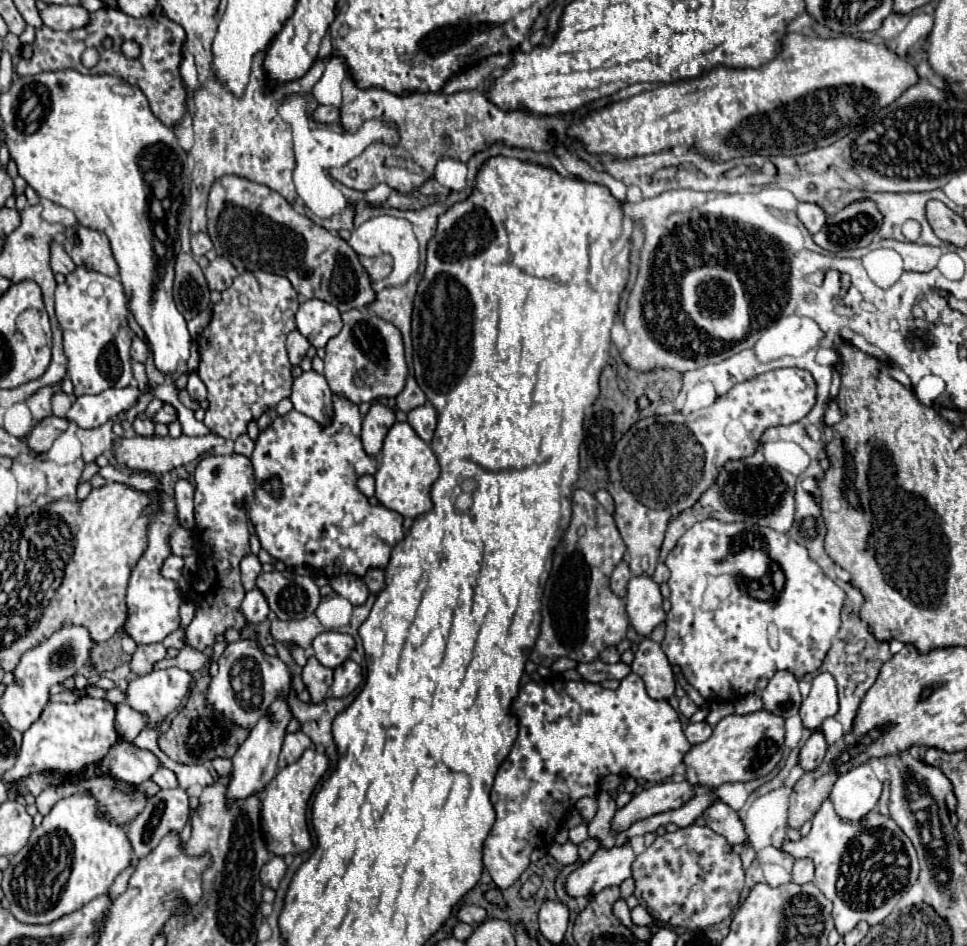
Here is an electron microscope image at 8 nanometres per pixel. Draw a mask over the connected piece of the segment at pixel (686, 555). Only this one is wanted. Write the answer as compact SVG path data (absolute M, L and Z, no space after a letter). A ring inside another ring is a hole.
M701 520L697 524L693 524L681 538L679 542L675 544L675 548L669 552L667 560L665 560L671 576L667 580L669 588L671 588L671 610L667 612L667 626L665 626L665 638L661 642L661 648L663 652L667 654L667 660L669 664L673 666L679 666L683 678L709 702L717 702L717 700L729 700L729 702L735 702L747 694L759 694L765 684L773 678L773 674L777 670L785 670L789 668L797 678L803 678L803 674L807 672L815 672L819 666L821 666L821 660L825 658L825 652L829 650L829 644L833 640L833 636L837 634L839 626L841 626L841 618L839 618L839 612L841 612L841 606L843 606L843 600L845 600L845 592L829 578L825 576L825 572L819 568L817 562L813 562L807 554L807 550L803 546L799 546L795 540L787 538L785 534L781 532L775 532L771 528L763 528L763 526L757 526L757 524L751 524L751 522L733 522L733 524L727 524L727 522L721 522L721 520Z

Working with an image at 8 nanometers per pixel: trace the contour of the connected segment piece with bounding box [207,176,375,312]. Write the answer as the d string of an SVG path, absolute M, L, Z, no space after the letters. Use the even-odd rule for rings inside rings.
M223 176L213 184L209 194L209 206L207 206L207 234L213 242L213 250L217 256L227 258L237 272L247 270L263 270L273 272L279 276L289 278L293 288L299 292L301 298L319 298L339 308L339 312L347 312L351 308L365 308L369 302L375 300L375 292L371 288L369 274L359 264L359 256L353 252L353 248L339 236L333 236L323 226L315 224L311 218L301 216L293 210L293 206L283 198L277 196L271 188L263 184L255 184L251 180L239 178L239 176Z

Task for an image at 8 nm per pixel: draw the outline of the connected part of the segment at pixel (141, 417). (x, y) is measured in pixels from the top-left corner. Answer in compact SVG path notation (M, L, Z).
M141 412L141 414L137 414L137 418L133 420L133 430L139 434L139 436L151 436L151 434L155 434L153 432L153 422Z

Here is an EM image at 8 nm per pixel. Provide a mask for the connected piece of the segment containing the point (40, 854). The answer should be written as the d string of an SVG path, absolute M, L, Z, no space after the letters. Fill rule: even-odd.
M75 794L59 800L33 830L29 842L9 858L1 888L19 922L49 924L105 894L129 862L131 844L125 830L101 818L89 794Z

